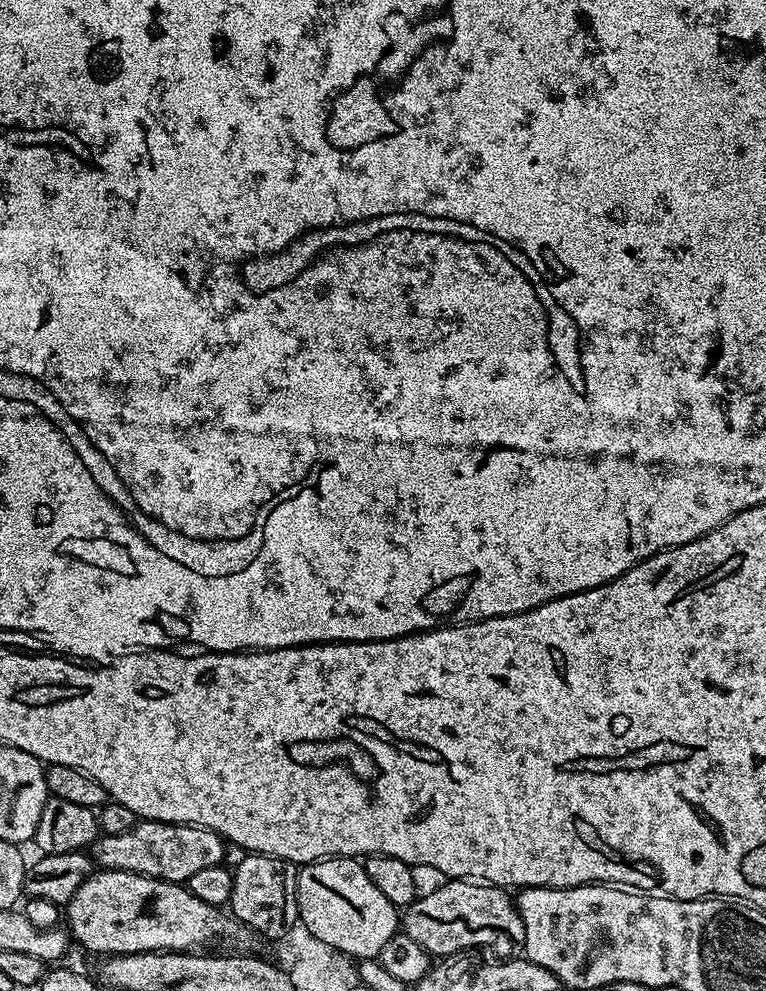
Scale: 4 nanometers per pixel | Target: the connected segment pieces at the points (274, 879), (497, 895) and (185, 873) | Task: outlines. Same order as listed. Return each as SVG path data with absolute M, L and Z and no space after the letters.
M248 854L240 865L235 865L232 873L234 890L230 912L245 928L253 933L261 932L276 942L286 930L298 923L300 911L296 905L297 865L276 856Z
M452 878L441 888L436 888L433 892L421 895L415 902L407 905L402 912L402 931L418 946L422 946L429 957L448 958L455 952L460 952L463 948L492 948L493 957L512 958L524 947L526 930L522 926L520 911L516 909L513 897L505 891L503 887L486 885L482 882L471 882L464 878Z
M140 820L130 830L122 830L122 834L101 835L96 843L91 845L90 852L101 869L133 872L155 880L169 880L171 884L184 884L190 878L190 874L197 870L224 864L224 848L226 849L224 837L217 832L211 832L208 828L198 828L195 824L167 824L157 820Z

